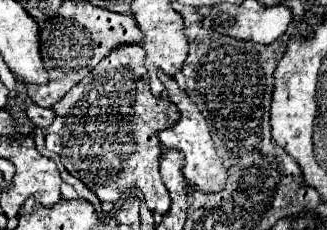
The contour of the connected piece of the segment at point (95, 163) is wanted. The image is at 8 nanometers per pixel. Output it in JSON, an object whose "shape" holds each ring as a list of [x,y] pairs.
{"shape":[[[141,44],[113,48],[79,86],[73,86],[53,106],[55,120],[47,128],[47,150],[59,154],[65,170],[99,196],[103,212],[111,212],[127,188],[143,190],[151,212],[165,214],[171,204],[159,174],[157,132],[171,126],[179,112],[171,100],[151,94],[143,56]]]}

